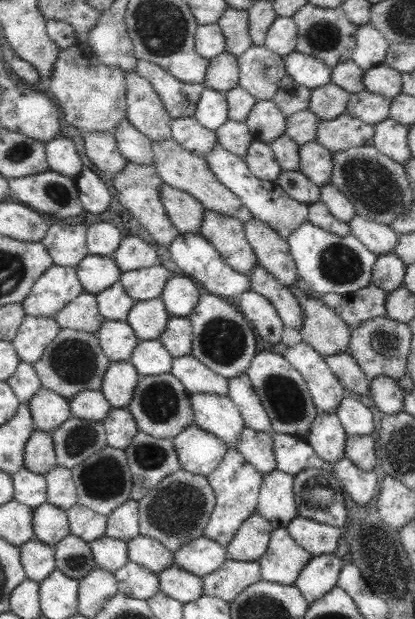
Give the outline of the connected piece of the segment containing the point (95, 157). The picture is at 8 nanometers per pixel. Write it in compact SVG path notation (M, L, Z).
M82 131L88 158L101 172L113 175L121 172L128 163L128 158L119 152L118 140L111 132Z

